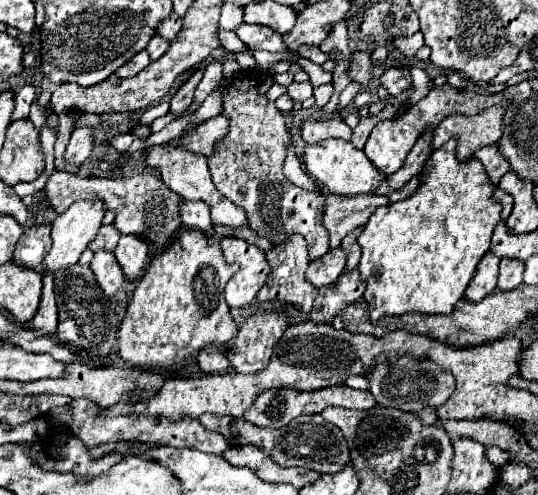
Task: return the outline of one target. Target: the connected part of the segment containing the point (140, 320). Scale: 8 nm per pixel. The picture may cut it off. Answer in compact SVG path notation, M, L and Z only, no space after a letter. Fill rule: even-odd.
M183 230L179 238L161 254L157 254L141 280L137 280L137 288L129 300L127 314L123 318L119 330L119 354L127 364L135 364L147 370L165 370L177 368L179 364L187 364L195 360L197 352L215 342L229 342L237 334L237 324L229 312L229 306L223 296L223 288L227 280L239 270L237 264L229 264L223 258L219 240L201 230Z

